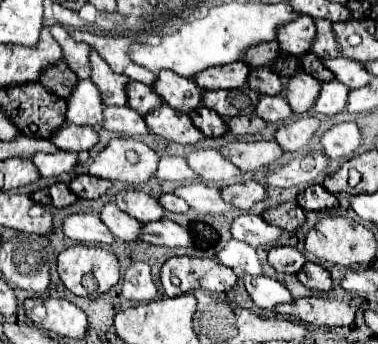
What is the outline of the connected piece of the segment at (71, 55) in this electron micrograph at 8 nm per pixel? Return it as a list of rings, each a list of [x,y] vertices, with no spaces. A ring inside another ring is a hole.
[[[60,24],[50,26],[50,34],[62,46],[62,54],[64,54],[68,68],[72,68],[72,72],[76,72],[78,78],[88,78],[88,72],[90,72],[88,70],[88,52],[92,48],[84,42],[76,42],[74,38],[70,38],[66,28],[62,28]]]

